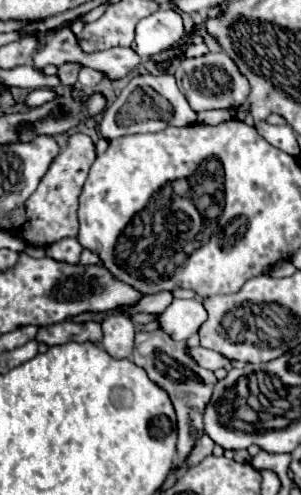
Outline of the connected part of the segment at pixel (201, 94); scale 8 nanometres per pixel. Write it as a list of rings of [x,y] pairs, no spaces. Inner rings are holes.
[[[211,52],[199,58],[187,58],[179,64],[175,70],[175,78],[179,82],[179,88],[183,96],[187,98],[189,106],[195,112],[201,110],[223,110],[223,108],[239,108],[247,102],[247,96],[251,92],[251,86],[247,84],[247,78],[235,68],[235,62],[225,52]]]

